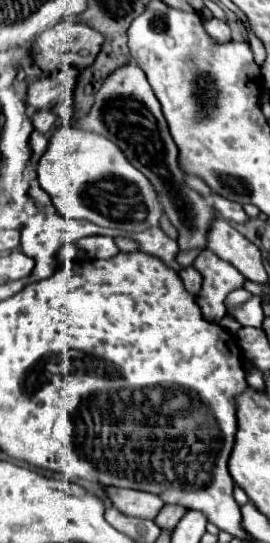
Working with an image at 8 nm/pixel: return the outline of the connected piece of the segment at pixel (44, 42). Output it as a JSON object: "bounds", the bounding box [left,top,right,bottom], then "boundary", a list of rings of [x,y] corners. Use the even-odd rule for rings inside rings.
{"bounds":[33,20,105,72],"boundary":[[[63,20],[55,28],[49,28],[41,36],[37,36],[37,40],[33,42],[33,58],[35,58],[35,64],[43,72],[59,70],[63,66],[65,58],[67,58],[67,64],[73,64],[73,66],[79,66],[79,68],[87,68],[87,66],[91,66],[95,62],[97,54],[101,52],[103,42],[105,42],[103,34],[97,32],[95,28],[89,28],[83,22]]]}

